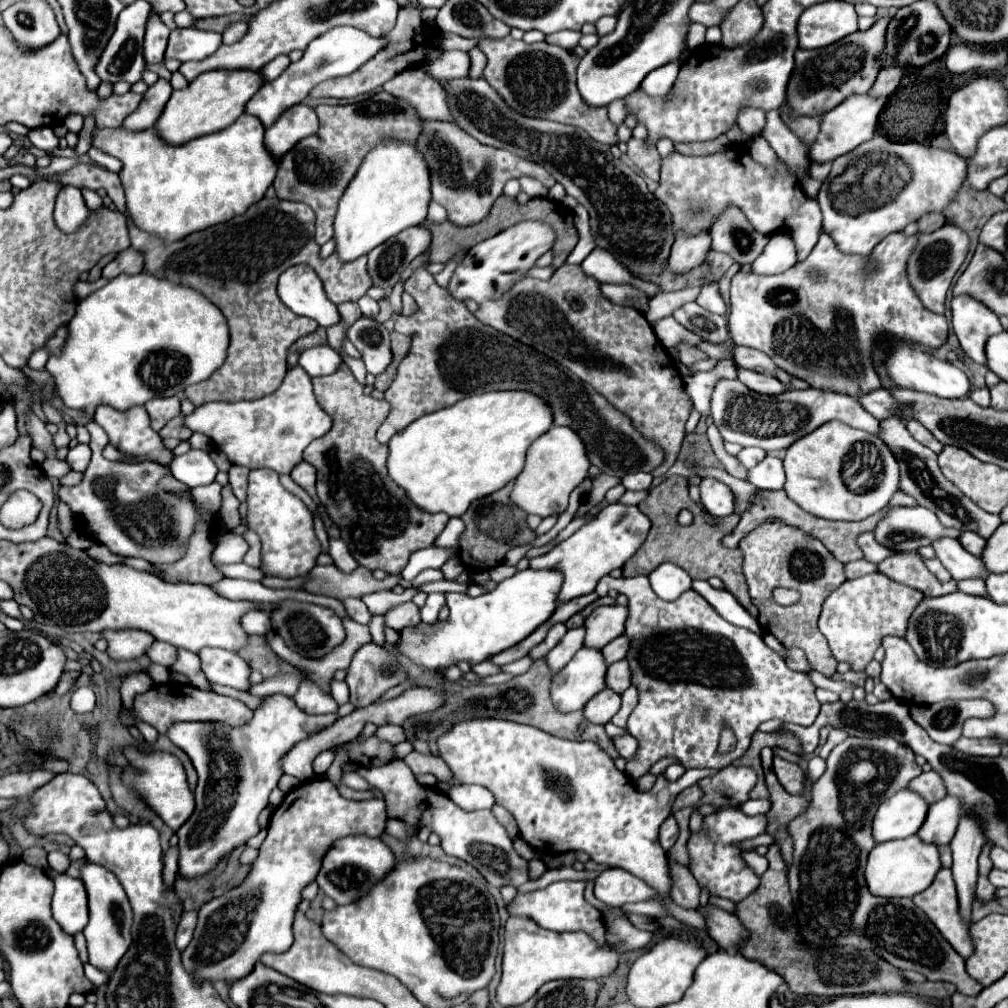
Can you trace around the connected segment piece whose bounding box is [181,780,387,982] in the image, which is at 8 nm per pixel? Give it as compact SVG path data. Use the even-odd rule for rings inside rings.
M329 780L301 784L275 808L267 838L247 878L199 910L195 936L181 954L183 966L201 980L231 982L247 976L263 952L289 950L301 890L315 880L325 852L349 834L375 838L385 830L385 822L387 812L381 798L353 802L343 798Z

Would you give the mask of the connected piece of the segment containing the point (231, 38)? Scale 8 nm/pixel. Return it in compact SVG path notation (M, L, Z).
M235 22L235 24L231 24L225 32L223 32L223 42L225 44L233 44L233 42L237 42L237 40L241 40L241 36L245 36L245 32L247 32L247 22Z

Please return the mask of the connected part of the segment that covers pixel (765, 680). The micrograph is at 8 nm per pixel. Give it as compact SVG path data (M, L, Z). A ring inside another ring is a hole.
M603 576L595 590L599 596L605 596L609 588L629 598L629 620L625 634L631 638L631 650L627 654L627 660L631 666L631 682L639 690L639 706L631 712L627 722L627 730L639 742L637 754L627 760L625 774L631 780L647 774L649 768L665 756L679 758L685 768L725 768L745 754L753 732L761 722L767 722L771 718L781 718L783 722L801 726L811 726L815 722L821 704L815 698L815 686L811 678L803 672L787 668L783 658L775 654L761 636L753 634L747 628L733 626L721 618L717 610L695 590L687 590L681 594L681 598L665 602L651 590L647 576ZM723 726L729 726L737 738L735 750L729 754L717 752L717 742Z

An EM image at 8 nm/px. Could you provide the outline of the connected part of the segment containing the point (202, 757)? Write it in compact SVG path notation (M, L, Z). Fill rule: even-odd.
M273 694L265 698L259 708L255 710L253 718L243 724L243 728L233 728L229 724L217 724L217 722L177 722L171 724L167 730L169 740L179 746L187 756L191 758L197 774L199 784L195 790L195 812L191 818L177 830L179 836L179 872L185 878L195 878L201 874L207 874L211 868L217 866L219 858L227 852L231 852L237 846L243 846L251 836L259 832L257 818L263 808L269 804L269 794L277 786L279 778L283 776L281 758L301 740L321 732L323 728L335 724L339 716L337 714L325 714L325 716L313 716L303 712L293 698L285 694Z

